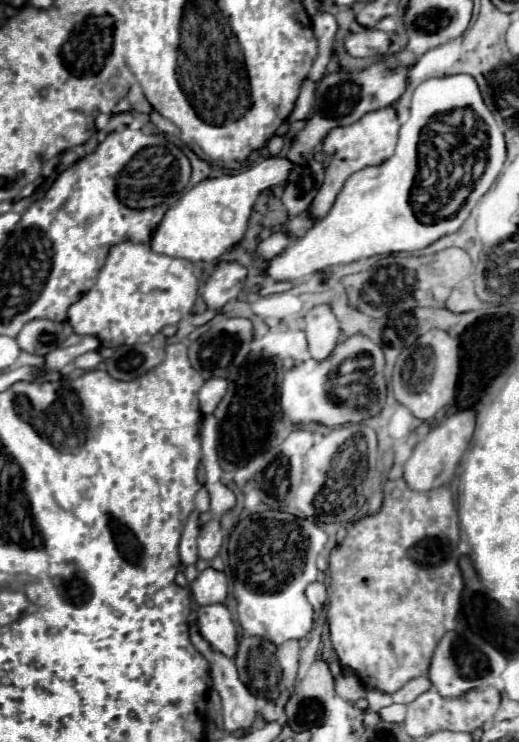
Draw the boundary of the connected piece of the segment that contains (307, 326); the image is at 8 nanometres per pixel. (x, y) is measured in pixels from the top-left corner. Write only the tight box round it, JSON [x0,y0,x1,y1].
[303,305,341,361]

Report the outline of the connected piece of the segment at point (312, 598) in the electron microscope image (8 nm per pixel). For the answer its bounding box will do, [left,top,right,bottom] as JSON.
[305,581,327,609]

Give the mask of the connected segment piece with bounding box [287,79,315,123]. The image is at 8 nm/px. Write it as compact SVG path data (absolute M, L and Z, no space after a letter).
M307 79L307 81L303 83L303 87L301 87L299 99L297 99L297 103L295 103L295 109L293 109L293 113L289 115L287 121L293 123L293 121L297 121L297 119L305 119L305 117L309 115L311 107L313 107L313 103L315 103L315 83L313 83L311 79Z

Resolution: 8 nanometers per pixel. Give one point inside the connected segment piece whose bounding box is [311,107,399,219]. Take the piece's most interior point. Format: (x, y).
(370, 141)

